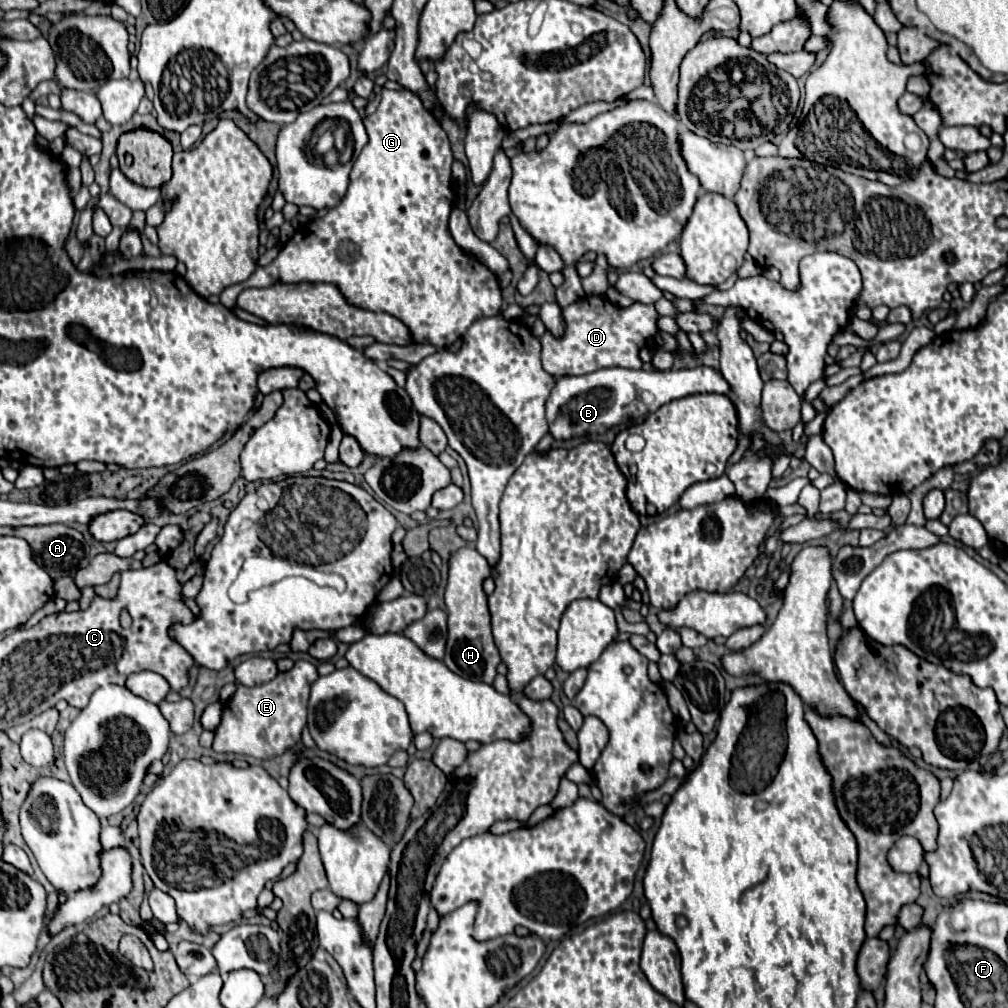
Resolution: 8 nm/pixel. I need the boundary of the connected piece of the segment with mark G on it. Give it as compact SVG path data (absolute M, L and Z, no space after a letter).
M383 88L381 102L379 102L377 110L371 116L365 118L365 128L367 128L367 134L369 134L369 142L363 146L359 158L355 160L355 164L351 168L349 188L347 188L345 196L341 198L341 202L335 208L329 208L329 212L323 218L309 220L309 224L305 228L301 228L297 234L293 234L293 238L283 246L283 250L277 254L277 258L269 266L257 268L249 280L223 290L221 304L225 304L227 308L235 308L235 298L237 298L239 290L253 288L253 286L261 288L261 286L271 286L275 282L303 282L303 280L305 282L327 282L327 284L337 286L339 292L345 296L345 300L349 304L365 308L365 310L373 310L373 312L387 312L387 314L399 318L409 328L413 344L435 344L437 348L443 348L447 344L453 344L459 336L463 336L475 320L495 316L501 310L501 290L499 290L499 284L497 284L495 276L491 274L491 270L487 270L487 266L483 266L479 260L475 260L475 256L463 252L455 244L455 240L451 238L451 232L449 232L449 214L451 214L453 200L455 200L455 180L451 176L451 164L453 164L451 142L449 142L445 130L441 128L441 124L423 106L421 98L413 92L409 92L409 90L387 90L387 88Z

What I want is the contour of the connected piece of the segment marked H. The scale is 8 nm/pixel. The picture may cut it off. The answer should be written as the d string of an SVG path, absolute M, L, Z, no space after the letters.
M469 546L459 548L449 558L445 606L449 616L449 636L447 654L443 658L445 666L463 678L493 684L497 674L497 664L501 662L499 650L491 636L491 614L487 608L487 594L483 592L485 578L491 576L491 568L483 562L483 556Z

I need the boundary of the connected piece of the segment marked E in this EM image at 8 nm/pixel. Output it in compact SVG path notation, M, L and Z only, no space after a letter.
M299 660L291 670L279 672L271 682L253 688L239 684L235 696L223 708L223 720L215 730L213 750L253 758L273 758L283 754L301 738L301 730L307 722L309 688L317 678L317 668L307 660Z

